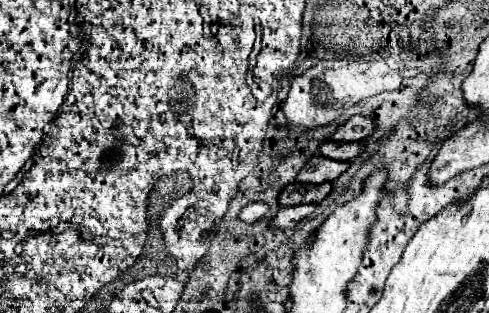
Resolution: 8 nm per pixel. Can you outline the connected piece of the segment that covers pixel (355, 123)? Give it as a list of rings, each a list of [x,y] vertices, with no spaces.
[[[352,116],[338,132],[332,136],[332,140],[344,140],[344,142],[360,142],[372,136],[374,132],[374,122],[364,116]]]

